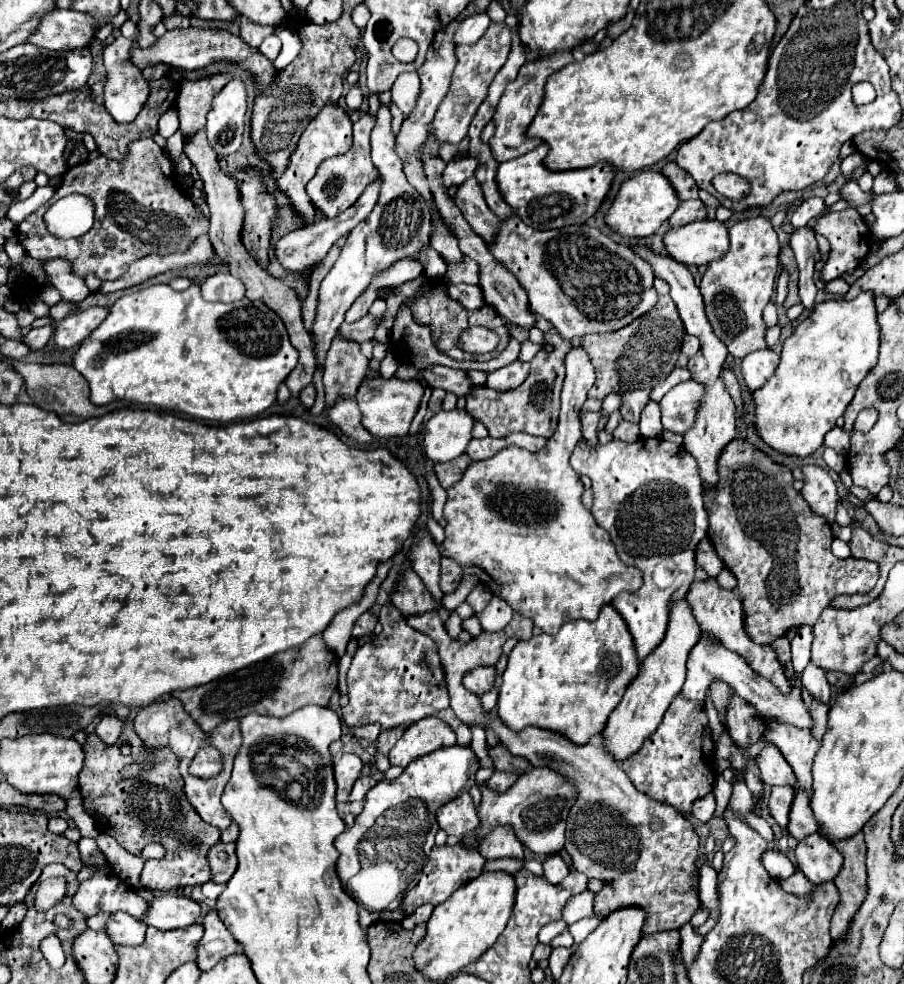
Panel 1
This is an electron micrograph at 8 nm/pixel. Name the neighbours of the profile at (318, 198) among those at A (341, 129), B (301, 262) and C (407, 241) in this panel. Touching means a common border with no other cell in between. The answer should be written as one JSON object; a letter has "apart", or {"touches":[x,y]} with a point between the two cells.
{"A":{"touches":[320,163]},"B":{"touches":[352,203]},"C":{"touches":[370,147]}}

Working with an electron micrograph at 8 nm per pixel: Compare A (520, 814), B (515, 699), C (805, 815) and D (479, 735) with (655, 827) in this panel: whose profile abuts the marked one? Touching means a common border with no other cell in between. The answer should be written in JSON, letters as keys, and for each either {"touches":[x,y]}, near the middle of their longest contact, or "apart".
{"A":{"touches":[572,805]},"B":{"touches":[544,728]},"C":"apart","D":{"touches":[479,727]}}

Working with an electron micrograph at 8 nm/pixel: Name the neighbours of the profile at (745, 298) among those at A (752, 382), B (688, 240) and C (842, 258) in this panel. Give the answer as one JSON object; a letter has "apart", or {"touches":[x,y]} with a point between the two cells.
{"A":{"touches":[752,351]},"B":{"touches":[727,250]},"C":"apart"}

